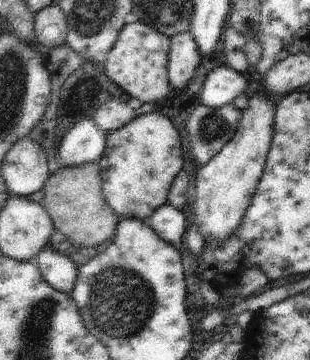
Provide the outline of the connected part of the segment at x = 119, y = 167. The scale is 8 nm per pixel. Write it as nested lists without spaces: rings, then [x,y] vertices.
[[[152,112],[137,117],[109,136],[103,157],[107,202],[119,216],[147,220],[170,202],[170,192],[187,164],[181,132],[169,116]]]

